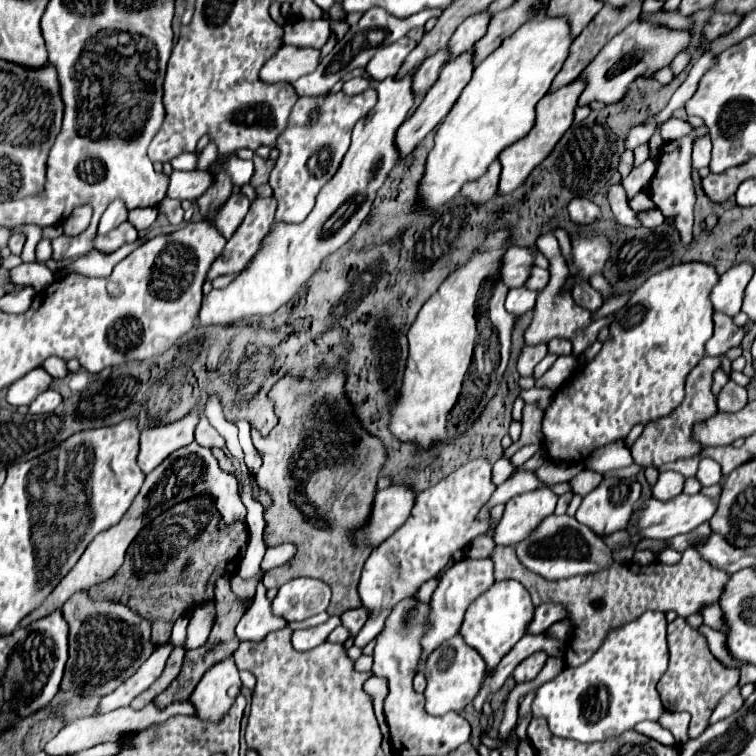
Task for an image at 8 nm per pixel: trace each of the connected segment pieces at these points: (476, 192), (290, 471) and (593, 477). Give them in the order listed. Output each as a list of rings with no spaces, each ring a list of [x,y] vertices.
[[[495,160],[495,164],[491,164],[491,168],[487,168],[487,172],[479,180],[473,180],[471,184],[463,184],[461,194],[479,204],[493,198],[497,194],[499,174],[501,174],[501,164],[499,164],[499,160]]]
[[[339,360],[319,380],[287,374],[269,390],[278,424],[266,439],[251,428],[253,444],[262,451],[257,482],[273,498],[273,506],[265,514],[265,544],[293,542],[297,544],[297,554],[285,564],[285,570],[282,566],[266,573],[259,570],[249,580],[234,575],[231,590],[239,600],[249,600],[261,578],[266,589],[270,589],[280,588],[291,578],[309,576],[323,580],[333,590],[327,608],[329,616],[341,616],[345,610],[361,606],[357,594],[361,564],[365,564],[373,548],[359,546],[351,532],[359,530],[365,520],[369,520],[387,448],[383,448],[377,436],[363,432],[343,386],[345,362]]]
[[[583,470],[579,472],[569,484],[573,486],[573,492],[579,496],[585,496],[587,492],[591,492],[595,486],[599,486],[603,480],[603,474],[595,474],[591,470]]]

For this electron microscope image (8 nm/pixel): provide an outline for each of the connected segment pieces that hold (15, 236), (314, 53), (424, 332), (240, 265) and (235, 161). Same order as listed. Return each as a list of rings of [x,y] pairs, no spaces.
[[[13,232],[11,236],[9,236],[9,242],[7,242],[7,246],[9,246],[9,250],[11,250],[11,254],[21,254],[21,248],[23,248],[23,244],[25,244],[25,234],[23,232]]]
[[[281,46],[275,56],[271,56],[259,78],[263,82],[295,82],[299,76],[313,72],[319,64],[319,50],[315,48],[297,48],[297,46]]]
[[[509,226],[499,228],[497,232],[489,232],[485,244],[475,250],[475,256],[471,256],[467,264],[463,264],[461,268],[451,272],[447,280],[443,280],[437,292],[423,304],[419,316],[409,328],[407,370],[403,376],[401,394],[393,402],[389,424],[391,432],[401,442],[413,442],[419,450],[425,450],[435,440],[455,438],[459,432],[465,432],[465,428],[469,428],[479,418],[485,404],[495,396],[497,386],[507,368],[511,334],[517,320],[517,316],[507,314],[503,306],[509,288],[503,284],[503,278],[497,272],[507,252],[509,238],[511,238]]]
[[[259,198],[251,204],[245,220],[235,230],[231,240],[227,240],[219,260],[215,260],[215,264],[211,266],[211,272],[207,272],[207,280],[213,280],[223,274],[237,276],[245,268],[245,264],[259,250],[259,244],[265,234],[269,232],[275,208],[275,198]]]
[[[229,154],[225,170],[231,174],[231,180],[235,186],[249,184],[253,176],[253,162],[251,160],[239,160],[235,154]]]

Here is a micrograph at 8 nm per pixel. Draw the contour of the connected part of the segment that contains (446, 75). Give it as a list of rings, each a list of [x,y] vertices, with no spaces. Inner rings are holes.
[[[469,50],[469,52],[463,52],[461,56],[449,60],[449,62],[443,66],[443,70],[441,70],[437,82],[431,86],[431,90],[427,92],[425,100],[419,104],[419,108],[413,112],[413,116],[409,116],[409,118],[403,122],[403,126],[401,126],[399,132],[397,132],[397,150],[399,150],[401,158],[405,158],[405,156],[449,114],[449,110],[453,108],[453,104],[455,104],[457,98],[461,96],[463,88],[465,88],[467,82],[471,80],[473,68],[475,68],[475,66],[471,64],[471,50]]]

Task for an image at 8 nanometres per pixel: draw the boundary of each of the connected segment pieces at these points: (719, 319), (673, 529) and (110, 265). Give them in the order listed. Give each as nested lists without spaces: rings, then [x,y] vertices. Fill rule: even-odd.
[[[713,312],[713,322],[715,322],[715,332],[711,340],[705,344],[705,352],[709,356],[721,356],[729,348],[741,346],[741,340],[745,336],[743,328],[739,328],[729,316],[723,316],[721,312]]]
[[[679,494],[667,502],[661,502],[657,498],[649,498],[641,504],[639,510],[635,510],[631,524],[637,524],[643,538],[665,538],[665,540],[669,540],[677,534],[691,532],[693,528],[697,528],[703,522],[709,522],[711,516],[715,514],[715,510],[717,510],[717,504],[709,496],[703,496],[703,494],[695,494],[695,496]]]
[[[145,236],[139,238],[139,240],[133,242],[133,244],[121,246],[121,248],[119,248],[117,252],[113,252],[113,254],[101,254],[99,250],[93,250],[87,258],[73,260],[73,262],[67,264],[63,270],[73,268],[73,270],[77,270],[79,274],[85,274],[85,276],[109,276],[111,270],[115,268],[115,264],[117,264],[121,258],[127,258],[129,252],[135,250],[135,248],[139,248],[143,242],[145,242]]]

